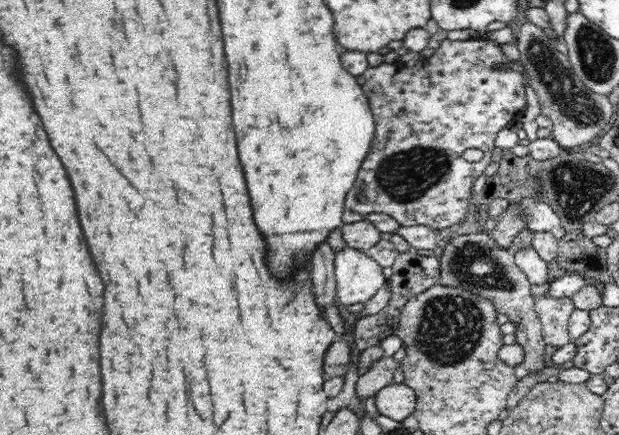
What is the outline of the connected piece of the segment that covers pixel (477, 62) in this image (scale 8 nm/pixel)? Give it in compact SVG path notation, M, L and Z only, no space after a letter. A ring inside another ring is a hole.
M448 38L443 40L436 52L428 57L420 57L413 67L401 66L399 63L387 64L382 62L375 67L369 67L364 73L366 83L362 85L365 96L368 98L370 109L373 113L375 134L369 154L362 161L357 173L354 185L346 194L344 205L348 211L368 215L368 213L384 213L394 218L401 226L410 227L413 225L427 225L432 229L441 230L464 219L468 205L472 197L472 185L482 175L486 167L492 162L492 152L494 149L494 139L501 129L512 122L519 122L526 106L525 82L526 78L521 69L502 52L500 45L490 39L474 38L468 40L452 41ZM466 149L481 149L485 156L477 162L467 162L462 156Z

